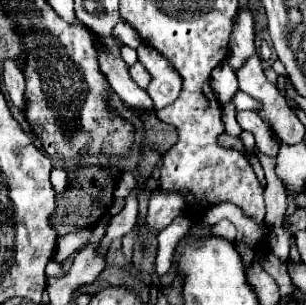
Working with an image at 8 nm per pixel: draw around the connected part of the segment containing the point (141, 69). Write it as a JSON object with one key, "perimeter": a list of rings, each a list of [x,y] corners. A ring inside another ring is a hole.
{"perimeter":[[[134,63],[134,65],[130,67],[130,77],[132,77],[142,89],[148,89],[146,85],[150,85],[150,77],[152,77],[152,75],[146,71],[146,67],[144,67],[142,63]]]}

